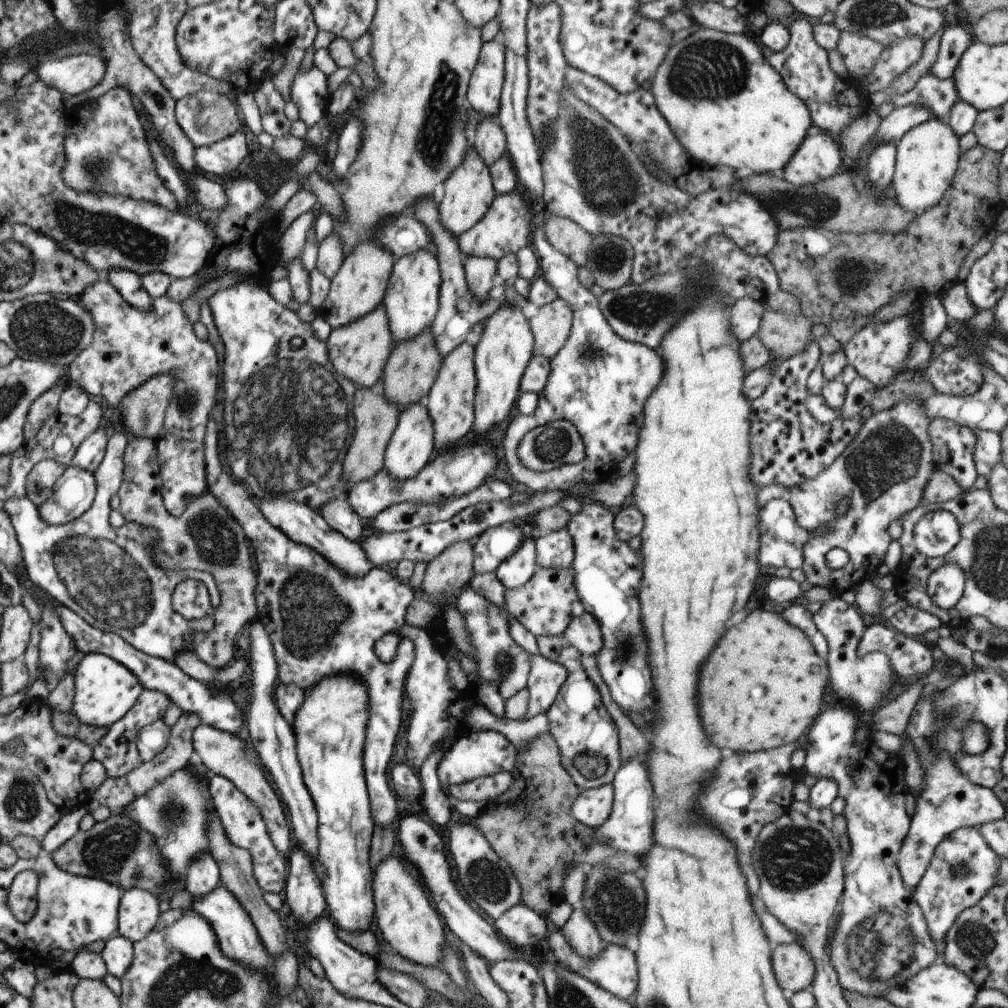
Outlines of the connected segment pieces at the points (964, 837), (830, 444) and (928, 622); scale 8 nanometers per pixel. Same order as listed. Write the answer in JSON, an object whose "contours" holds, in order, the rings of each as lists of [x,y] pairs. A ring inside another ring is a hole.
{"contours":[[[[959,828],[935,848],[925,874],[921,876],[919,884],[913,886],[913,898],[923,912],[927,932],[941,958],[947,930],[955,924],[957,916],[963,910],[973,908],[993,888],[999,864],[997,860],[997,854],[987,846],[977,828]]],[[[809,338],[803,352],[787,358],[773,360],[771,380],[761,398],[751,404],[749,412],[749,480],[757,486],[779,484],[783,488],[795,488],[807,480],[813,480],[827,466],[835,462],[837,456],[853,442],[861,430],[861,420],[835,420],[835,424],[819,424],[807,410],[807,378],[817,368],[821,360],[821,348],[815,338]]],[[[903,608],[903,610],[897,610],[891,618],[889,618],[891,626],[905,634],[905,636],[913,636],[913,638],[919,638],[923,640],[923,634],[929,632],[931,628],[937,626],[937,618],[929,612],[923,612],[921,608]]]]}

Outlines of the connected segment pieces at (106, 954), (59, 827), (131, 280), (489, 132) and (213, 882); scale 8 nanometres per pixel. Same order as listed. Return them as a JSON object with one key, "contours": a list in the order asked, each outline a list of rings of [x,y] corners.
{"contours":[[[[115,936],[105,942],[105,948],[101,952],[101,958],[105,962],[107,974],[115,976],[117,980],[127,974],[133,962],[133,942],[125,936]]],[[[85,808],[75,810],[75,812],[63,812],[61,818],[57,820],[57,824],[43,836],[43,840],[41,840],[43,852],[45,854],[53,854],[65,842],[69,842],[79,832],[79,822],[83,820],[85,814],[87,814]]],[[[115,270],[115,272],[107,272],[105,276],[109,278],[111,286],[119,292],[119,296],[129,306],[133,306],[135,310],[141,310],[141,312],[151,312],[153,310],[153,306],[151,306],[153,298],[145,292],[145,288],[141,284],[141,278],[135,272]]],[[[483,118],[483,122],[477,126],[473,136],[473,150],[479,154],[479,158],[491,168],[499,158],[507,156],[507,142],[501,126],[495,126],[491,118]]],[[[207,850],[195,854],[185,868],[185,890],[193,898],[197,898],[215,890],[219,882],[221,882],[221,872],[213,856]]]]}

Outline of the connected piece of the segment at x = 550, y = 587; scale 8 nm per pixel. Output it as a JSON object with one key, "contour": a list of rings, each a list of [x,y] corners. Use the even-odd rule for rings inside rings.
{"contour":[[[537,568],[537,572],[523,584],[521,590],[505,592],[505,612],[513,616],[527,632],[537,636],[561,636],[569,622],[585,612],[583,604],[577,598],[573,586],[573,570],[545,570]]]}

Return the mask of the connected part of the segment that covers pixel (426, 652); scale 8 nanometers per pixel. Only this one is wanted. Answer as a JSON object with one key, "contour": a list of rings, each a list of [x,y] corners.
{"contour":[[[405,624],[399,634],[385,634],[383,638],[379,638],[375,642],[373,650],[375,650],[375,656],[381,662],[391,662],[393,660],[397,644],[399,644],[399,636],[407,636],[407,638],[411,638],[415,642],[415,660],[413,660],[413,664],[411,664],[411,668],[407,672],[407,680],[405,680],[405,696],[407,696],[407,702],[413,708],[411,714],[409,714],[407,730],[405,730],[405,742],[407,742],[405,758],[407,758],[407,764],[413,768],[413,766],[421,766],[425,762],[425,758],[433,752],[435,744],[443,736],[447,736],[449,730],[455,728],[455,734],[463,734],[457,728],[459,718],[463,716],[465,706],[469,706],[471,702],[477,702],[477,698],[455,692],[455,690],[449,688],[447,678],[445,678],[447,668],[445,668],[443,654],[433,646],[427,630],[413,628],[413,626]]]}

